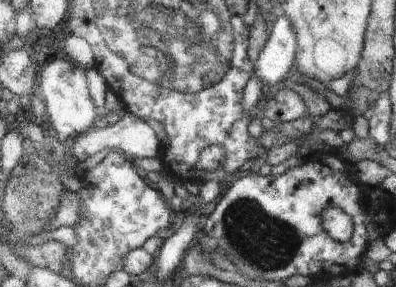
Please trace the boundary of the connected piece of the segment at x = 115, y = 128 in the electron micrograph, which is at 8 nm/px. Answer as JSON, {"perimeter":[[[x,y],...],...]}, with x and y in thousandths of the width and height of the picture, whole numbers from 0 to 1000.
{"perimeter":[[[326,387],[306,401],[306,408],[285,439],[263,429],[242,446],[230,446],[217,467],[202,467],[202,474],[184,481],[174,498],[182,540],[192,544],[202,564],[212,564],[217,551],[227,551],[227,544],[253,530],[253,523],[278,516],[280,526],[298,523],[313,530],[328,551],[348,544],[356,551],[389,551],[402,544],[409,516],[389,449],[369,422],[338,404]]]}

